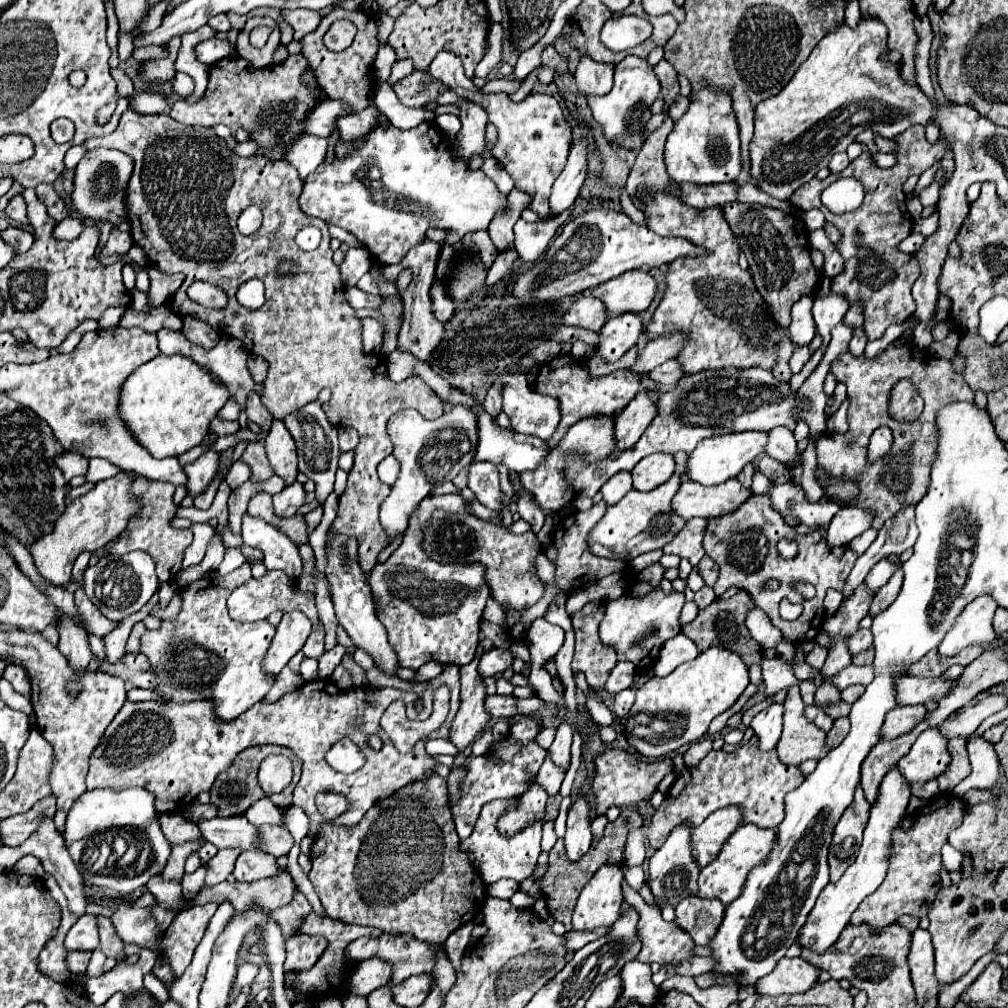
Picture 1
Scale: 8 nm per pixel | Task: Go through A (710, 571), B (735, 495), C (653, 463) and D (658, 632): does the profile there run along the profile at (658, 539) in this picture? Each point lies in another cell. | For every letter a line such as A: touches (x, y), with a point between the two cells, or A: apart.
A: apart
B: touches (672, 499)
C: touches (653, 488)
D: apart

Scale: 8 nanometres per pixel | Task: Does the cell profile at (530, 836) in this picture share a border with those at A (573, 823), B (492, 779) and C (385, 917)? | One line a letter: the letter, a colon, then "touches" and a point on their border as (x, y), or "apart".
A: apart
B: touches (480, 811)
C: touches (482, 878)

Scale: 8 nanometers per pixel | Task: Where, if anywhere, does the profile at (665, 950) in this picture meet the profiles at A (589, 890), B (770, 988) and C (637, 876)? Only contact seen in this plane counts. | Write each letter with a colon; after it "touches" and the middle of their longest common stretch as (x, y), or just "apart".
A: touches (621, 890)
B: apart
C: touches (630, 886)

